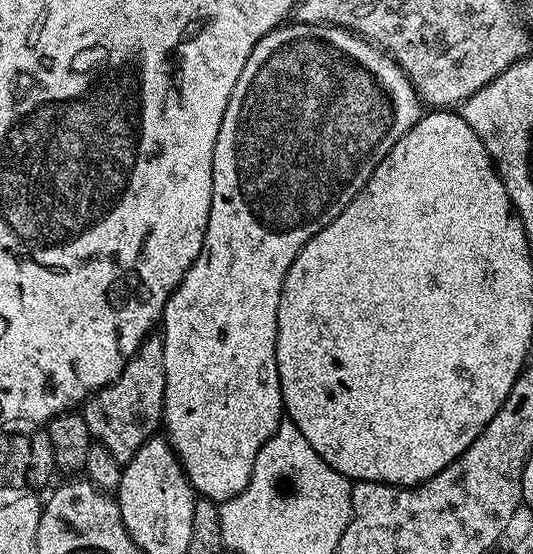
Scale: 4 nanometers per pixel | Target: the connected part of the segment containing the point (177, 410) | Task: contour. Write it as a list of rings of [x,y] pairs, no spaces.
[[[291,21],[261,37],[253,53],[249,53],[249,61],[245,61],[245,69],[241,69],[241,77],[237,77],[237,85],[233,85],[229,105],[225,105],[225,117],[217,133],[217,145],[213,149],[213,189],[203,248],[177,290],[169,297],[161,316],[161,334],[165,349],[165,393],[161,427],[165,432],[165,438],[171,443],[171,448],[177,453],[188,481],[202,498],[212,499],[214,503],[221,504],[244,491],[249,485],[249,477],[253,477],[253,461],[257,461],[261,445],[265,445],[265,441],[273,437],[277,425],[285,417],[275,356],[277,309],[285,277],[298,257],[299,250],[314,235],[321,233],[325,225],[332,223],[347,208],[349,201],[357,197],[357,193],[361,193],[373,169],[377,169],[377,165],[387,156],[389,149],[393,149],[393,145],[397,145],[397,141],[401,141],[401,137],[405,137],[409,129],[413,129],[420,114],[419,94],[415,92],[415,86],[407,74],[395,64],[395,60],[374,43],[365,42],[361,36],[354,35],[352,31],[343,27],[305,25]]]

